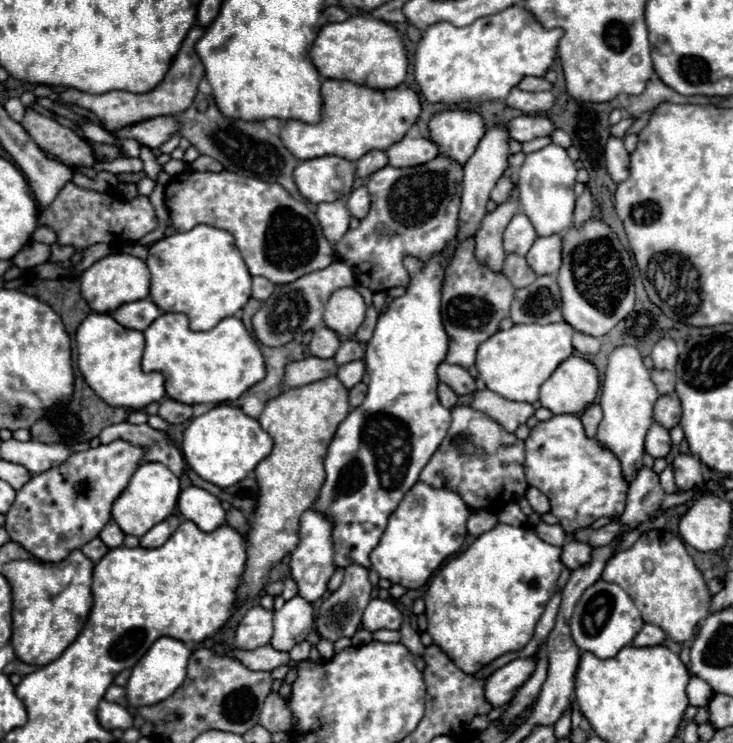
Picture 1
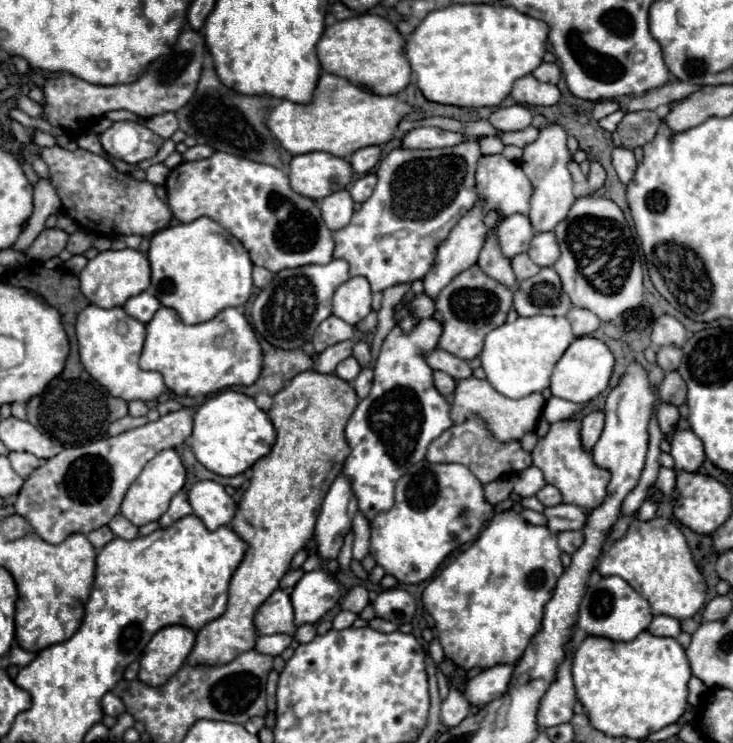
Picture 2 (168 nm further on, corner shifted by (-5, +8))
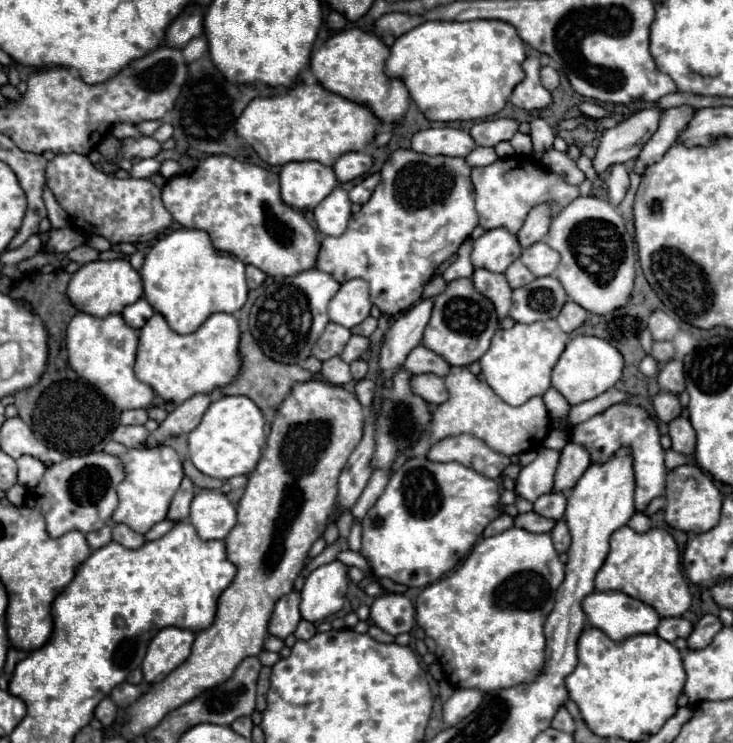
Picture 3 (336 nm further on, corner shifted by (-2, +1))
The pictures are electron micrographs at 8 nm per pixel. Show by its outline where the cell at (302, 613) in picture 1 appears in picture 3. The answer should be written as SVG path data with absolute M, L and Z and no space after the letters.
M338 559L320 565L306 577L304 589L300 591L302 619L316 623L338 613L344 605L346 591L348 591L348 565L344 565Z

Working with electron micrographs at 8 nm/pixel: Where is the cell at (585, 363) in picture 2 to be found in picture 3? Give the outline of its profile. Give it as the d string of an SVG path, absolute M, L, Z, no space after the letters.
M576 335L560 355L554 371L552 371L552 387L558 389L570 405L578 405L582 401L594 399L614 387L614 383L622 377L624 369L624 357L622 353L610 345L608 341L600 337L588 337L588 335Z

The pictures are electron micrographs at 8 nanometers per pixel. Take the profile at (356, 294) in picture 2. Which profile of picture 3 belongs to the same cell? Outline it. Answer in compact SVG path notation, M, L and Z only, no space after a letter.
M350 279L340 285L340 291L328 303L328 317L332 323L350 329L370 315L370 307L368 283L364 279Z

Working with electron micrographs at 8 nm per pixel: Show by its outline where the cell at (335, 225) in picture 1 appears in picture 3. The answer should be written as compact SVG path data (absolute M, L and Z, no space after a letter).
M336 187L318 207L314 209L314 219L318 225L318 231L322 235L338 237L346 231L348 219L350 219L350 199L348 193L342 187Z

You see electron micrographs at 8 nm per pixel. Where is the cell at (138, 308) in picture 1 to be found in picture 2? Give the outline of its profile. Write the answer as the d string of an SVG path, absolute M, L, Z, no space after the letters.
M141 292L141 294L133 296L133 298L129 298L129 300L125 302L123 310L125 310L131 318L135 318L135 320L147 324L147 322L153 318L153 314L159 310L159 306L161 306L159 300L157 300L151 292Z

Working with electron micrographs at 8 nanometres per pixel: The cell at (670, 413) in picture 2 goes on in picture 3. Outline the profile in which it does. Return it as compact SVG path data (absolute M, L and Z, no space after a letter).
M660 391L654 397L654 413L656 419L662 423L670 423L670 419L676 419L680 415L682 407L680 407L680 399L678 395L670 393L670 391Z

